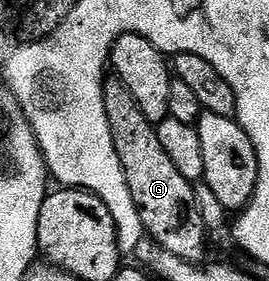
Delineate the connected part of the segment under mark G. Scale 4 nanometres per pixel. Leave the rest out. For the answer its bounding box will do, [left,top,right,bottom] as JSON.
[101,78,208,262]

